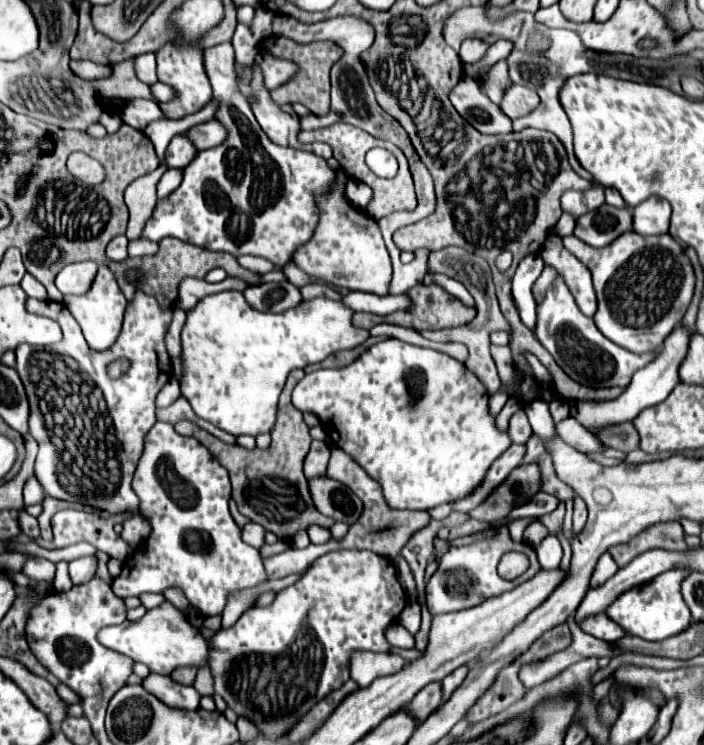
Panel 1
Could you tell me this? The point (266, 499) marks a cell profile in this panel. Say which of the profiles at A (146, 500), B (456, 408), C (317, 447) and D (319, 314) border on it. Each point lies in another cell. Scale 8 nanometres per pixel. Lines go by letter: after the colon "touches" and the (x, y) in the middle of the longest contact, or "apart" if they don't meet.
A: touches (209, 452)
B: touches (291, 395)
C: touches (303, 461)
D: touches (205, 430)

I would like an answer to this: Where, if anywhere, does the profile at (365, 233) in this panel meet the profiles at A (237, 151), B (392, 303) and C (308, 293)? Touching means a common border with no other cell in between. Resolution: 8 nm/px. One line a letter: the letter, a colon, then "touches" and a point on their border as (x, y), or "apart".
A: touches (318, 214)
B: touches (369, 292)
C: touches (326, 283)

